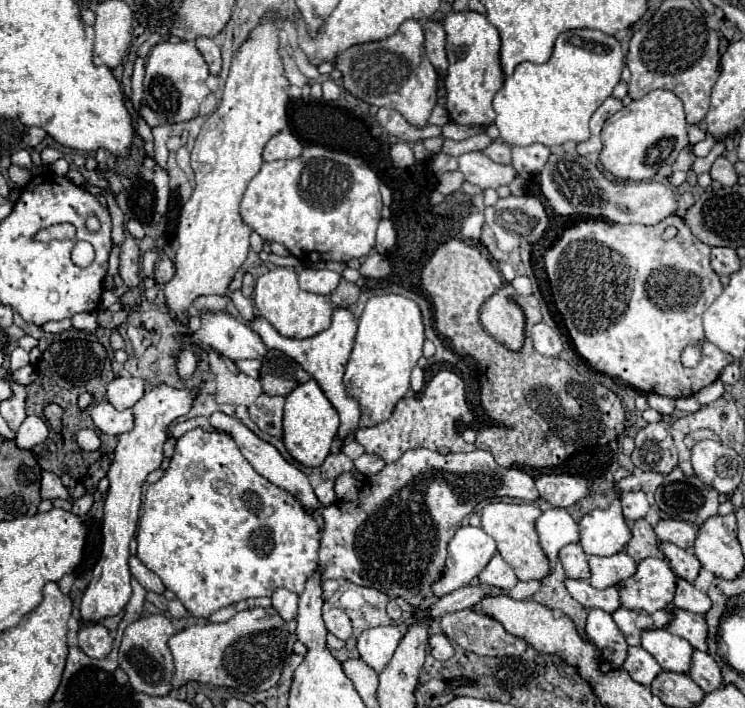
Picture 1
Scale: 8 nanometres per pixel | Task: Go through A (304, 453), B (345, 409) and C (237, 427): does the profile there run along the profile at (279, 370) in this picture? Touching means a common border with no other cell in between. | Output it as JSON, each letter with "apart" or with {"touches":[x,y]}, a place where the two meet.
{"A":{"touches":[297,386]},"B":{"touches":[293,359]},"C":"apart"}

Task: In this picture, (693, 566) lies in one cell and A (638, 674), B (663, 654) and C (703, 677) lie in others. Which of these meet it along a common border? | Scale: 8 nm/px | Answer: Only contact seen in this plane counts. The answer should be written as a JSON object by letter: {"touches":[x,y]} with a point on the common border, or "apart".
{"A":"apart","B":"apart","C":"apart"}

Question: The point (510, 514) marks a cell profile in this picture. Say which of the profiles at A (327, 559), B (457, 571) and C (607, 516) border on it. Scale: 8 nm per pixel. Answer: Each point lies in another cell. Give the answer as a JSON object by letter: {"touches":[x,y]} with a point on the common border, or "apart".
{"A":{"touches":[529,501]},"B":{"touches":[490,536]},"C":"apart"}

